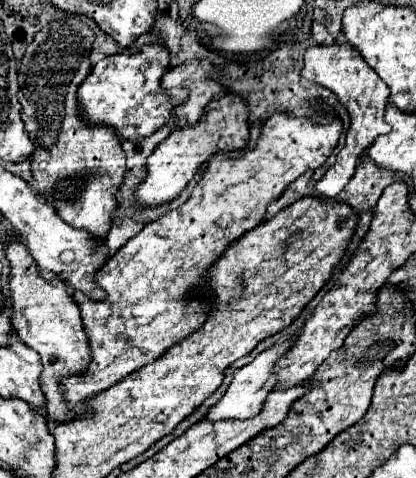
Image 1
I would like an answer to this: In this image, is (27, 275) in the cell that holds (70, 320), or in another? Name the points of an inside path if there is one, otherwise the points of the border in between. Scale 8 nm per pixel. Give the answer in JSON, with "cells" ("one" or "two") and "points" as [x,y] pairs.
{"cells":"one","points":[[61,308]]}

